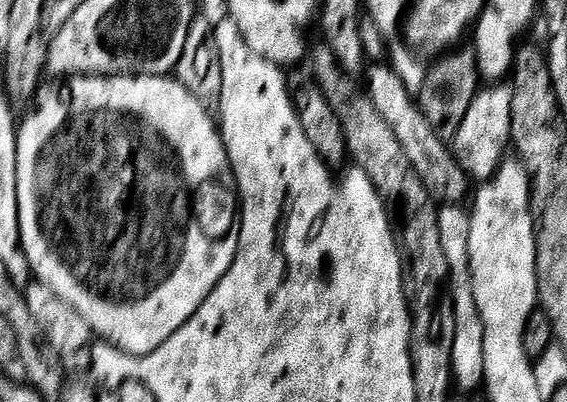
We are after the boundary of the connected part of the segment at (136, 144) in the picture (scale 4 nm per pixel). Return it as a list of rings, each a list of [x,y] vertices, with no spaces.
[[[71,76],[71,77],[69,77],[69,78],[62,78],[62,79],[59,79],[59,80],[58,80],[58,81],[57,81],[57,82],[54,82],[54,83],[58,83],[58,84],[50,84],[50,82],[46,82],[46,83],[43,83],[43,85],[42,85],[42,87],[41,87],[41,88],[39,88],[39,89],[38,89],[38,94],[37,94],[37,97],[36,97],[36,99],[35,99],[35,100],[34,100],[34,101],[33,101],[33,104],[32,104],[32,110],[30,110],[30,111],[27,111],[27,112],[26,112],[26,113],[25,113],[25,116],[26,116],[26,115],[27,115],[27,116],[26,116],[26,121],[24,121],[24,122],[23,122],[23,121],[21,121],[21,124],[20,124],[20,127],[19,127],[19,129],[18,129],[18,149],[17,149],[17,150],[16,150],[16,186],[17,186],[17,187],[18,187],[18,213],[19,213],[19,214],[20,214],[20,234],[21,234],[21,235],[22,235],[22,249],[23,249],[23,250],[25,250],[25,251],[26,251],[26,257],[27,257],[27,258],[28,258],[28,262],[29,262],[29,263],[30,263],[30,271],[31,271],[31,273],[33,273],[33,275],[34,275],[34,276],[35,276],[35,277],[37,277],[37,279],[38,279],[38,280],[39,280],[39,281],[41,281],[41,283],[44,283],[44,284],[46,284],[46,285],[47,285],[47,286],[49,286],[49,288],[51,288],[51,290],[52,290],[52,291],[54,291],[54,292],[55,292],[55,293],[56,293],[56,294],[57,294],[57,296],[58,296],[58,297],[60,297],[60,298],[61,298],[61,300],[63,300],[63,301],[64,301],[64,302],[68,302],[68,303],[69,303],[69,304],[70,304],[70,305],[72,305],[72,306],[73,306],[73,307],[74,307],[74,309],[76,309],[76,310],[77,310],[77,311],[78,311],[78,313],[79,313],[79,314],[81,314],[81,315],[82,315],[82,317],[84,317],[84,318],[85,318],[85,319],[86,319],[86,321],[87,321],[87,322],[88,322],[88,326],[89,326],[89,327],[90,327],[90,331],[91,331],[91,333],[93,333],[93,335],[94,335],[94,336],[95,336],[95,337],[98,337],[98,338],[101,338],[101,339],[103,339],[103,340],[105,340],[105,341],[106,341],[106,342],[108,342],[108,343],[110,343],[110,344],[114,344],[114,345],[116,345],[116,347],[117,347],[117,348],[119,348],[119,349],[120,349],[120,350],[122,350],[122,351],[123,351],[123,352],[131,352],[131,353],[132,353],[132,355],[134,355],[134,356],[143,356],[143,355],[144,355],[144,354],[148,354],[148,353],[149,353],[149,352],[151,352],[151,351],[152,351],[152,350],[156,350],[156,349],[157,349],[157,348],[159,348],[159,347],[160,347],[160,346],[164,346],[164,342],[168,342],[168,338],[172,338],[172,334],[176,334],[176,330],[180,330],[180,326],[184,326],[184,322],[188,322],[188,321],[189,321],[189,320],[190,320],[190,319],[191,319],[191,318],[192,318],[192,314],[196,314],[196,310],[200,310],[200,306],[201,306],[201,305],[202,305],[202,304],[203,304],[203,303],[204,303],[204,302],[205,302],[205,301],[206,301],[206,299],[207,299],[207,298],[208,298],[208,294],[212,294],[212,290],[216,290],[216,286],[217,286],[217,285],[218,285],[218,283],[219,283],[219,282],[220,282],[220,278],[224,278],[224,274],[228,274],[228,270],[229,270],[229,269],[230,269],[230,267],[231,267],[231,266],[232,266],[232,262],[233,262],[233,261],[234,261],[234,259],[235,259],[235,258],[236,258],[236,254],[237,254],[237,253],[238,253],[238,229],[239,229],[239,227],[240,227],[240,197],[239,197],[239,194],[238,194],[238,190],[237,190],[237,187],[236,187],[236,185],[235,185],[235,182],[234,182],[234,171],[232,171],[232,169],[230,169],[230,159],[229,159],[229,158],[228,158],[228,154],[227,154],[227,153],[226,153],[226,147],[225,147],[225,146],[224,146],[224,142],[223,142],[223,141],[222,141],[222,133],[221,133],[221,131],[219,131],[219,129],[218,129],[218,128],[217,128],[217,127],[216,127],[216,120],[215,120],[215,117],[214,117],[214,120],[213,120],[213,118],[212,118],[212,117],[210,117],[210,116],[209,116],[209,114],[208,114],[208,113],[206,113],[206,108],[207,108],[207,105],[206,105],[206,104],[205,104],[205,103],[203,103],[203,101],[201,101],[201,100],[197,100],[197,99],[196,99],[196,98],[195,98],[195,96],[193,96],[193,95],[192,95],[192,94],[191,94],[191,92],[189,92],[189,91],[188,91],[188,90],[187,90],[187,89],[186,89],[186,87],[185,87],[185,86],[183,86],[183,85],[182,85],[182,84],[181,84],[181,83],[180,83],[180,82],[179,82],[179,80],[178,80],[178,79],[176,79],[176,78],[171,78],[171,77],[170,77],[170,76]]]

